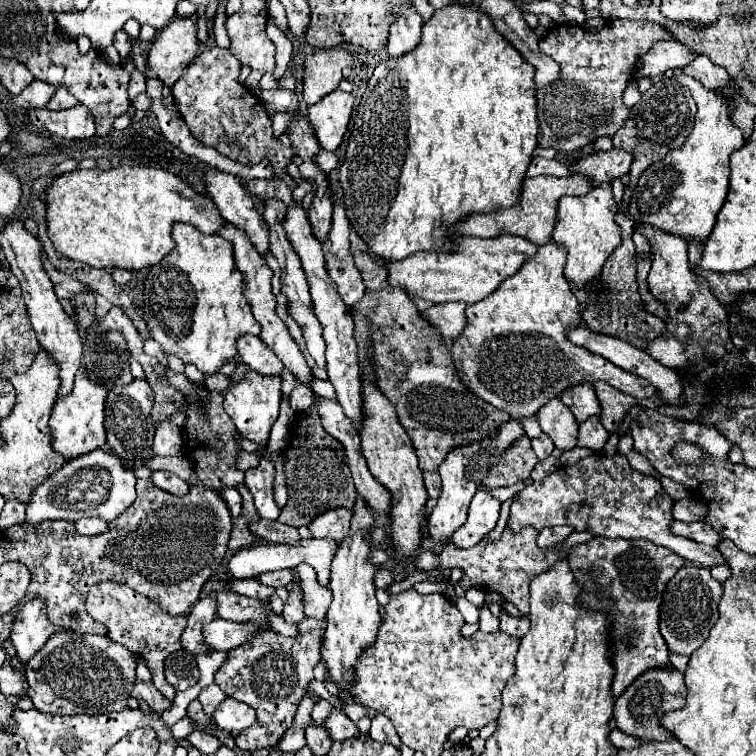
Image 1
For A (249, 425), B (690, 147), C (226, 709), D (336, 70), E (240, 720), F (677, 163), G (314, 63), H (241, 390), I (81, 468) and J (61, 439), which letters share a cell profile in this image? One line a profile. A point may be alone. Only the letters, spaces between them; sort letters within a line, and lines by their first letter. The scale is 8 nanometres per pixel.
A H
B F
C E
D G
I
J

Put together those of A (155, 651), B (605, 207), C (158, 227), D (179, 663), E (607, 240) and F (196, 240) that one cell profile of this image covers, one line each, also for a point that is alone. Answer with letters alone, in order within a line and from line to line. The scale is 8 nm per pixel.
A
B E
C
D
F

